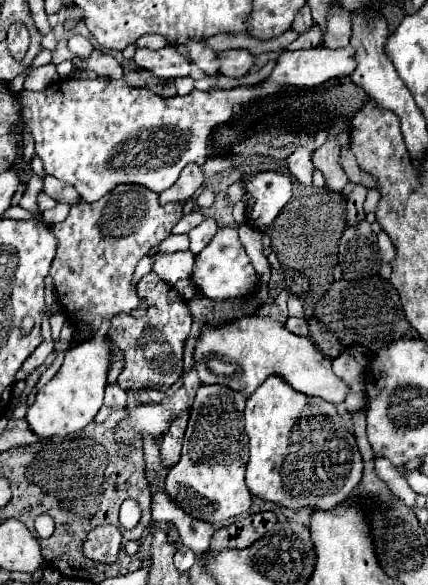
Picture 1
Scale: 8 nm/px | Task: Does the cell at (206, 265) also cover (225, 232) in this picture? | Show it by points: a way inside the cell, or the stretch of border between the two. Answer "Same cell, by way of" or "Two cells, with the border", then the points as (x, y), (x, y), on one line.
Same cell, by way of (214, 248)

